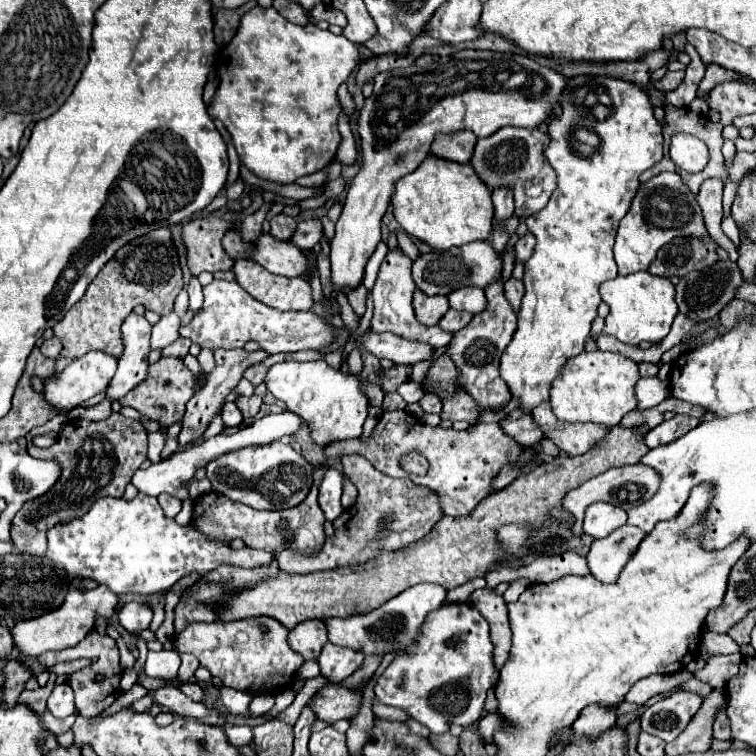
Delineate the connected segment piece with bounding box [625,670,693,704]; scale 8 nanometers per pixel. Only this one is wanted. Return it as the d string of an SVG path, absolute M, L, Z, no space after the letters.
M677 672L677 674L669 674L669 676L649 676L645 680L639 680L637 684L625 695L625 702L633 702L633 704L645 704L649 698L653 698L659 692L665 692L677 684L685 684L687 680L691 680L693 674L691 672Z

